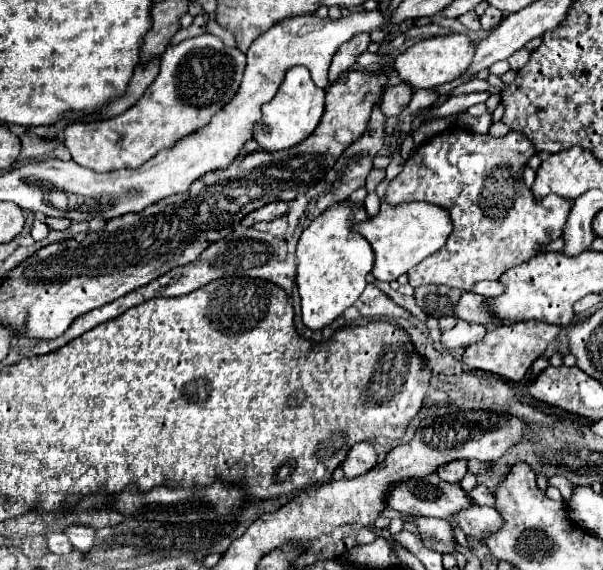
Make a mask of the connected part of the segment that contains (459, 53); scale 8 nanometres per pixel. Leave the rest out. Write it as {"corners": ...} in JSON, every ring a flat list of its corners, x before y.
{"corners":[[450,33,442,37,428,37,414,45,410,45,404,53,396,57,396,71,398,75,408,81,414,89,430,89,448,81,454,81,472,61,474,57,474,43,466,33]]}

